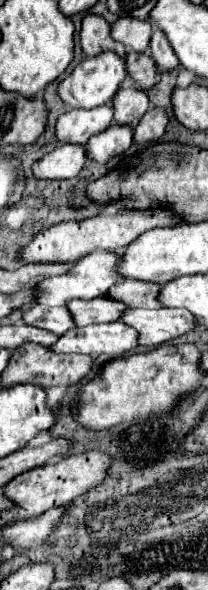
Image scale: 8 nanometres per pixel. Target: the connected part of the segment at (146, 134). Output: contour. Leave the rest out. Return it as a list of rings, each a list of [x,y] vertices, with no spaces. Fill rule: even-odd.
[[[152,106],[152,108],[142,116],[142,120],[138,122],[138,126],[134,128],[134,142],[146,144],[146,142],[158,140],[158,138],[166,132],[168,122],[170,122],[170,118],[168,118],[166,110]]]

